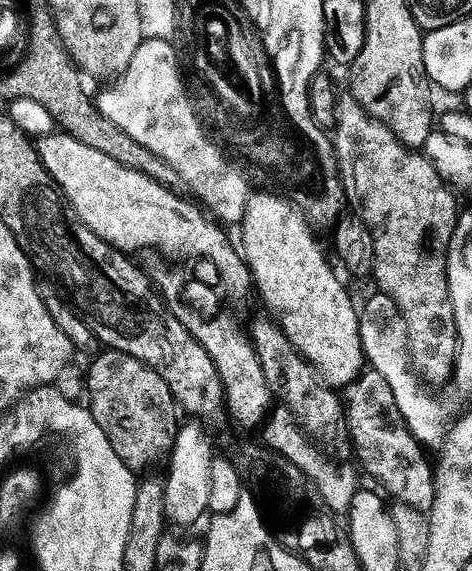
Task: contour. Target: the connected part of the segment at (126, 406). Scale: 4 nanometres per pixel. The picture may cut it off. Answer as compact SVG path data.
M105 350L102 353L102 356L89 368L89 401L87 401L89 413L95 418L95 422L99 422L103 434L107 434L107 442L111 442L111 446L115 449L115 454L119 454L119 458L123 458L125 465L135 474L145 474L141 472L147 471L160 458L161 454L165 453L166 455L173 449L181 424L177 420L177 412L179 413L178 405L174 396L171 394L170 387L167 386L167 382L163 381L161 375L155 374L155 370L151 370L151 366L139 362L139 358L131 358L131 354L123 354L122 352L114 352L112 350Z

